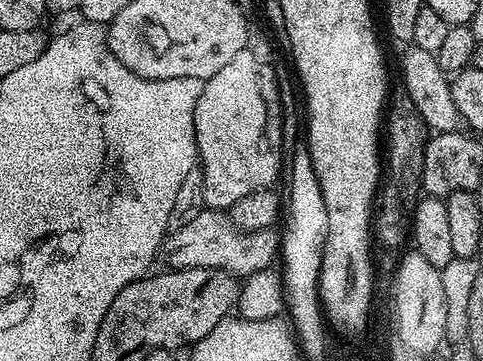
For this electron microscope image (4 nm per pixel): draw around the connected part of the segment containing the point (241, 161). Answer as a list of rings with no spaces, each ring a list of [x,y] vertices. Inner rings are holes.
[[[247,49],[236,53],[236,57],[232,57],[232,61],[228,61],[228,65],[224,65],[224,69],[220,69],[220,73],[216,73],[211,79],[205,80],[206,87],[197,94],[194,103],[194,145],[196,148],[197,158],[200,160],[200,170],[204,179],[204,197],[207,204],[213,205],[218,209],[229,208],[231,203],[240,201],[244,197],[248,197],[254,191],[270,189],[275,186],[274,182],[278,179],[278,170],[284,167],[284,151],[282,155],[282,99],[278,96],[278,83],[274,80],[274,71],[261,59],[258,55],[253,55],[253,50]]]

